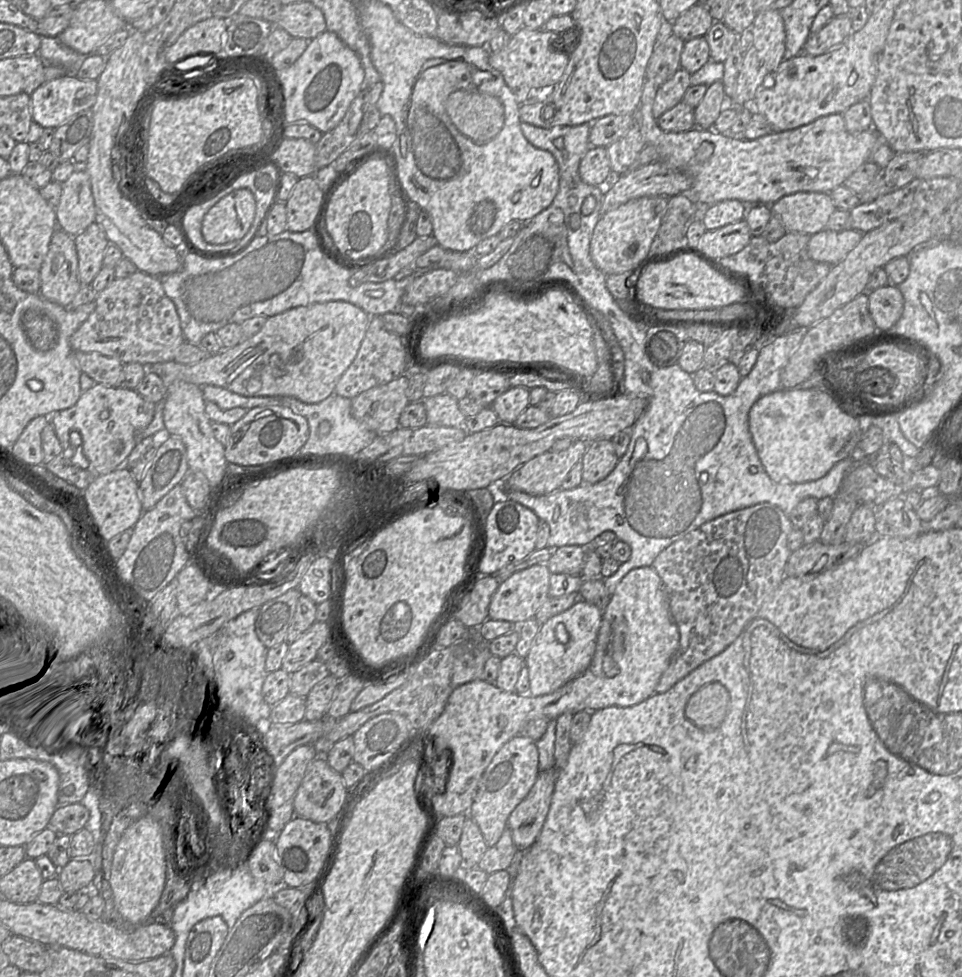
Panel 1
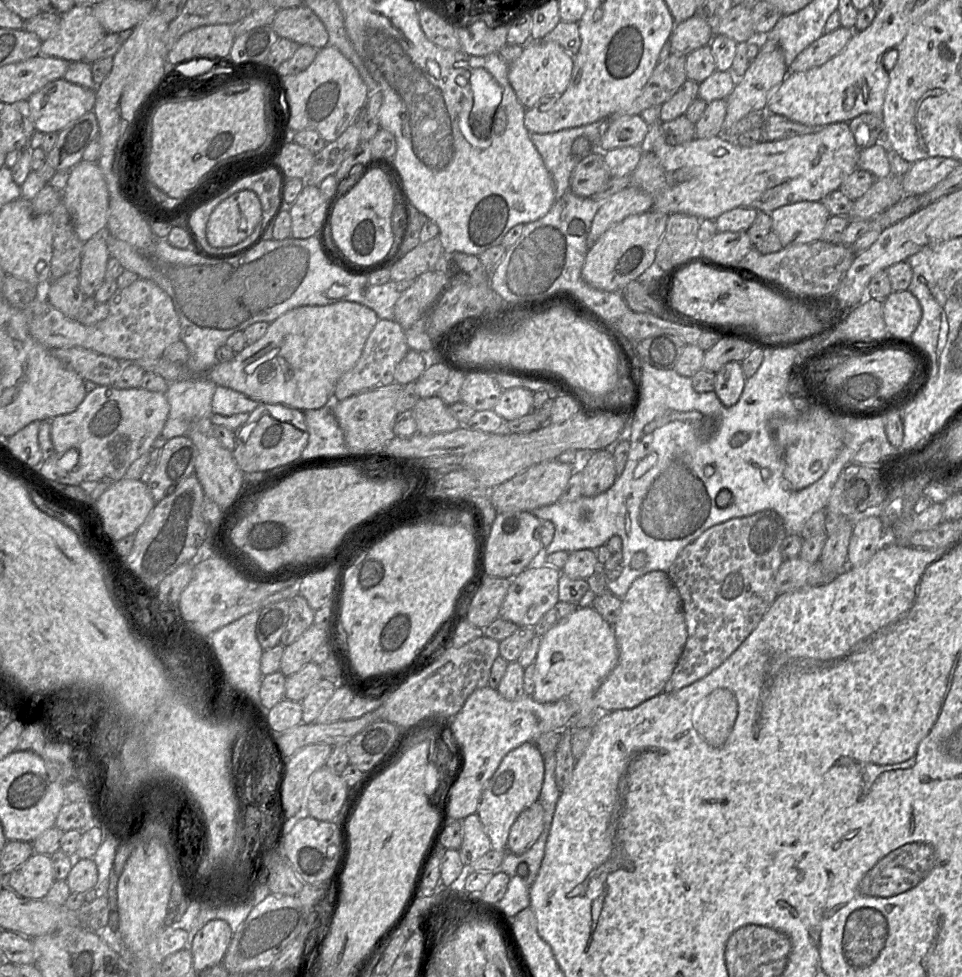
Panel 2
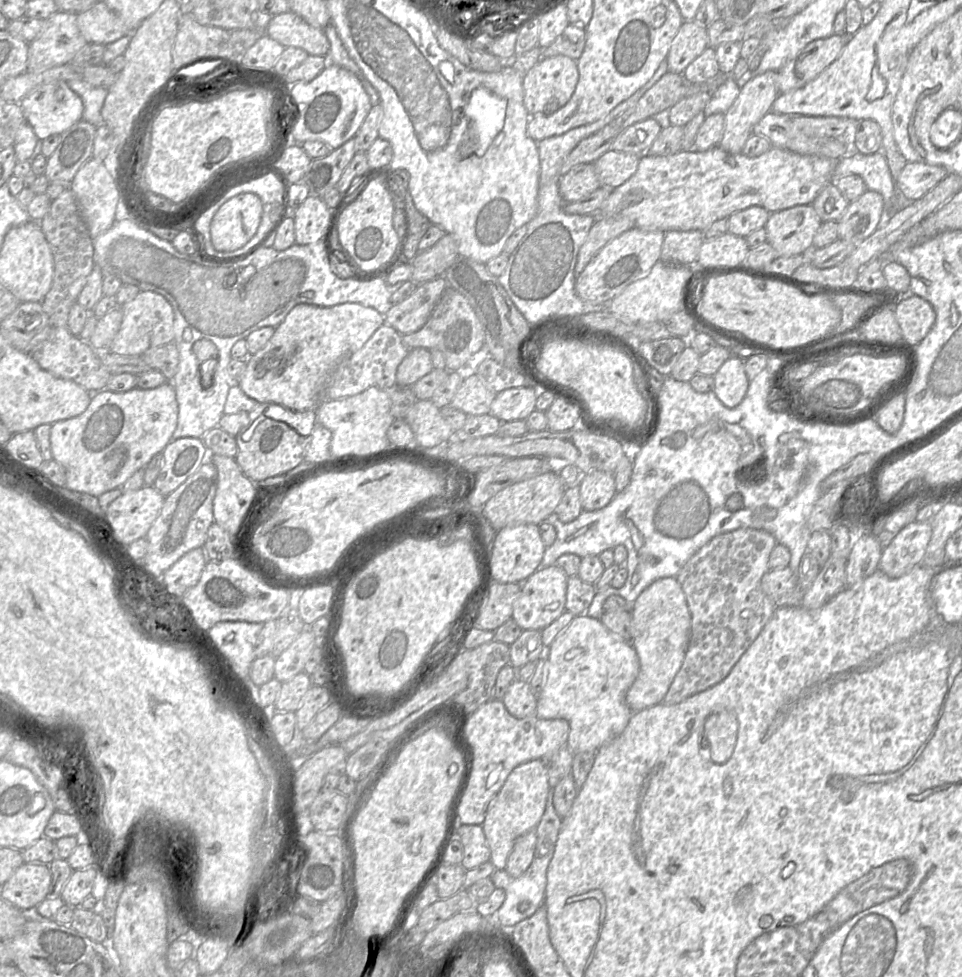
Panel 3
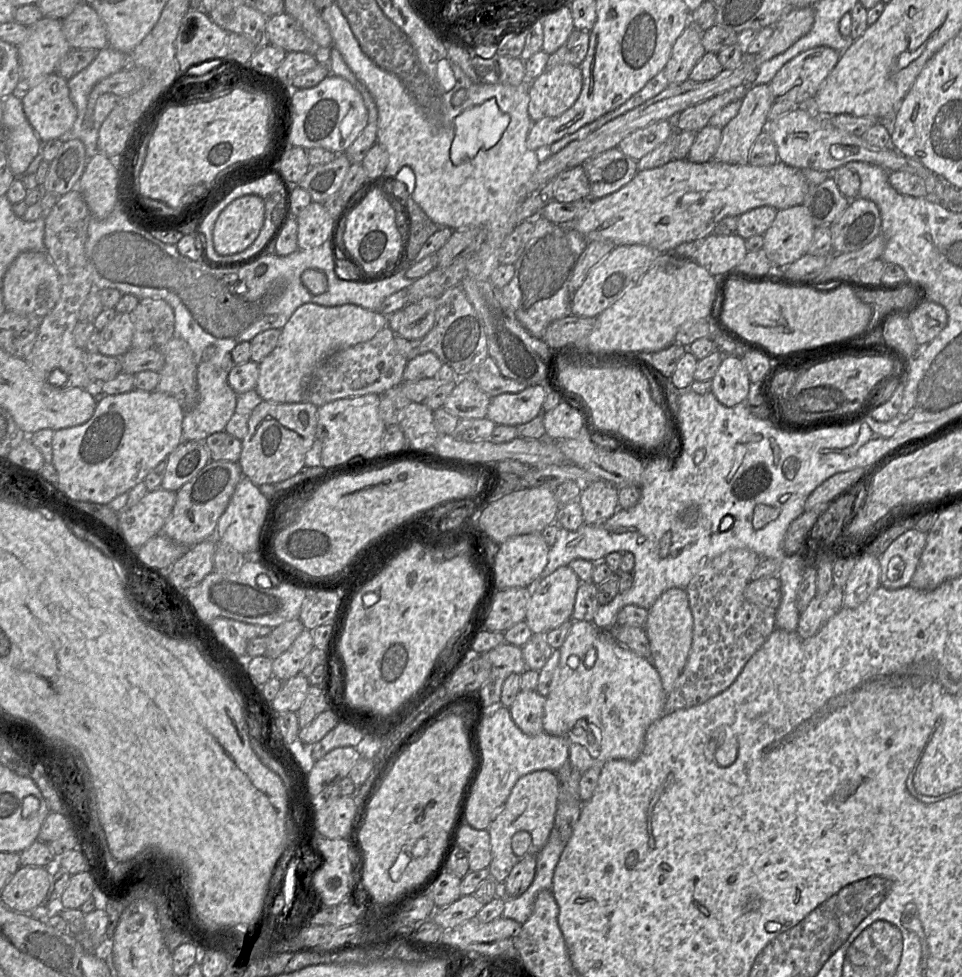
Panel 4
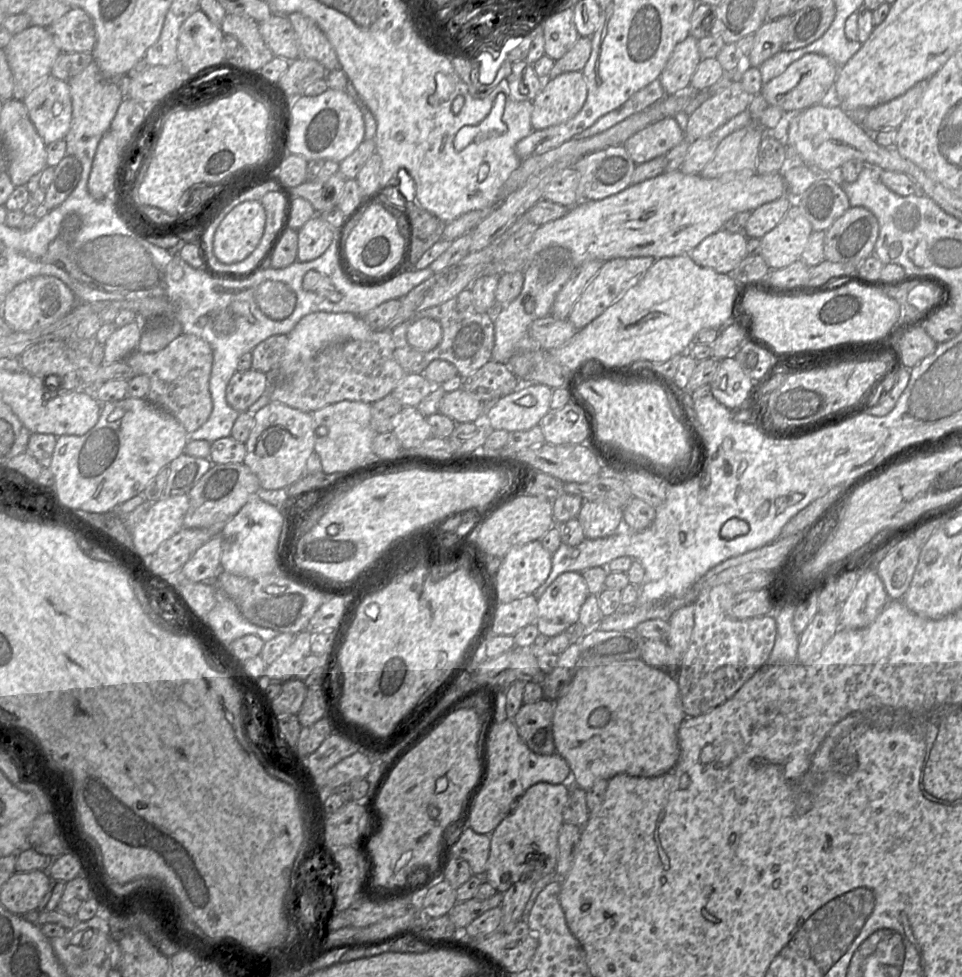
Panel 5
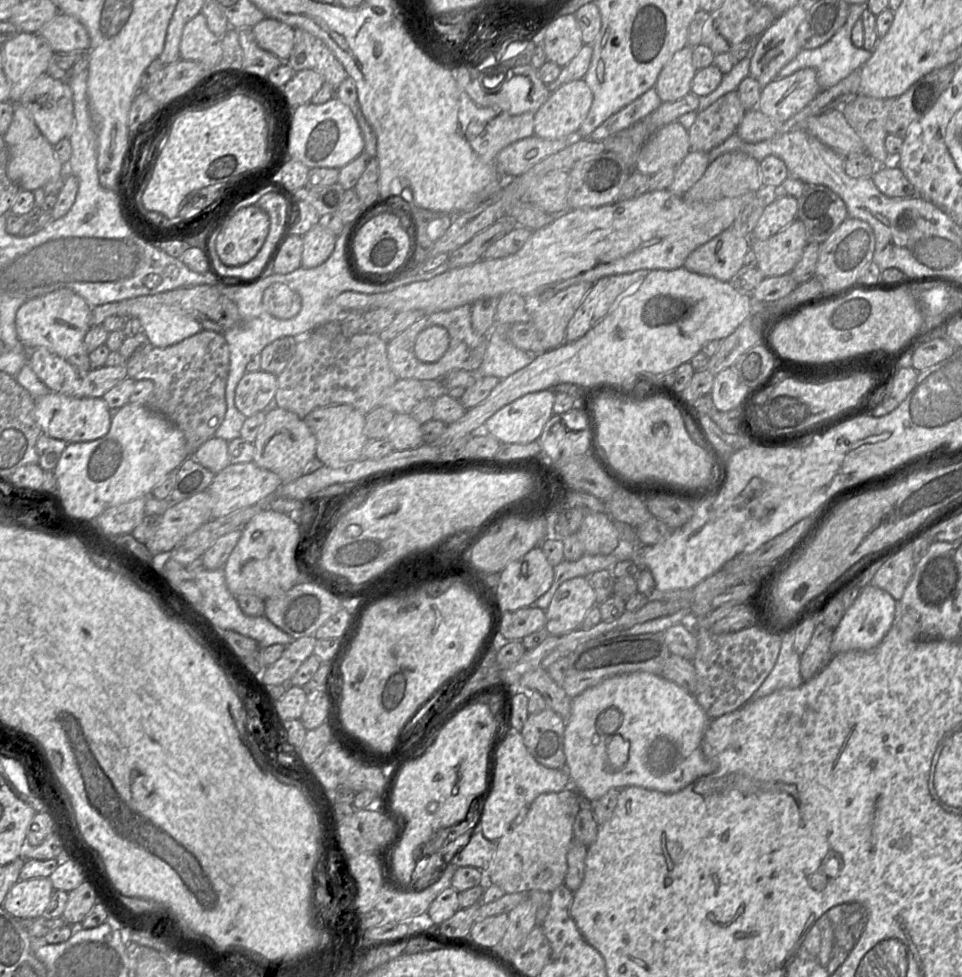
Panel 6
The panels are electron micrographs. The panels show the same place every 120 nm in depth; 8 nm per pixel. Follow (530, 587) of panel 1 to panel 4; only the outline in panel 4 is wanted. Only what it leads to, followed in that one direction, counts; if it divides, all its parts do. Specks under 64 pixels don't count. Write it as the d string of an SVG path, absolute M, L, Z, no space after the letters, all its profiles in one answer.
M561 566L532 589L525 622L532 633L546 634L572 619L580 580L568 566Z

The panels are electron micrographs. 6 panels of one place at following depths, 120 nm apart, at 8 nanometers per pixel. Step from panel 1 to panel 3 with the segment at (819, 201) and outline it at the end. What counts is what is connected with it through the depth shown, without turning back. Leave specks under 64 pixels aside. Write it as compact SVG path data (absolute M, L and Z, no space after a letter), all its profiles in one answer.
M811 204L770 213L764 226L767 242L775 249L777 256L802 254L813 247L813 238L821 223Z

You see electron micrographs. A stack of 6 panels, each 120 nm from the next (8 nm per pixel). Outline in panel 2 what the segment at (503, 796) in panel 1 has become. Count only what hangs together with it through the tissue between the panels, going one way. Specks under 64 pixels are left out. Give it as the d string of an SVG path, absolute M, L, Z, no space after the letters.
M526 742L504 756L483 790L477 815L491 842L491 849L507 851L510 829L520 813L539 800L544 780L544 757Z

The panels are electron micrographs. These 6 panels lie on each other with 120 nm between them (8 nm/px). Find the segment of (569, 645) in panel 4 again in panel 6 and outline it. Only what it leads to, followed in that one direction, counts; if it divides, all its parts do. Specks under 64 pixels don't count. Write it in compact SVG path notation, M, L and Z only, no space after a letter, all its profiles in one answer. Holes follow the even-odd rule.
M634 672L615 676L602 681L601 683L584 690L578 696L571 700L571 713L565 723L564 751L566 756L565 769L571 780L573 788L582 793L589 801L597 801L604 796L610 789L624 789L630 786L637 786L648 790L654 790L665 794L673 794L684 790L692 785L698 779L710 774L713 770L713 763L703 752L702 741L704 733L711 719L697 703L695 697L676 683L663 678L661 675L655 675L649 672ZM614 736L621 736L629 742L629 758L626 765L616 773L610 773L606 770L607 764L607 744Z

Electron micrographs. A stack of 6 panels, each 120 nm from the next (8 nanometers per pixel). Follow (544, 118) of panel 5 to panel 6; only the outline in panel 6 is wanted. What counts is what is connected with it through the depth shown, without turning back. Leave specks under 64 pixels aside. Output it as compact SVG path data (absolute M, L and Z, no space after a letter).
M584 79L563 84L534 114L534 134L548 140L569 136L586 119L592 101L593 93Z

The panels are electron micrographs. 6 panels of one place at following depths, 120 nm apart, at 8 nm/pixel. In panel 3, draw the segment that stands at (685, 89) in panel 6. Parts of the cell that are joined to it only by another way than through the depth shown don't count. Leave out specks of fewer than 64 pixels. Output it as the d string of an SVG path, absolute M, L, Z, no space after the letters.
M695 20L684 21L674 37L668 55L668 71L683 74L687 66L709 46L707 27Z

